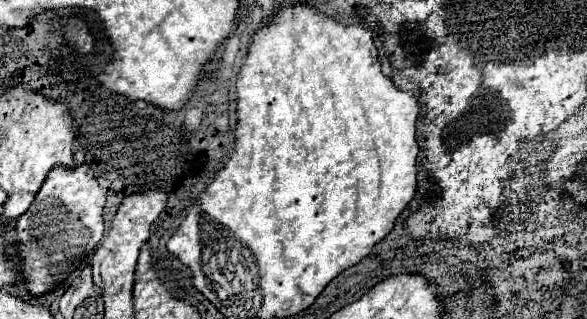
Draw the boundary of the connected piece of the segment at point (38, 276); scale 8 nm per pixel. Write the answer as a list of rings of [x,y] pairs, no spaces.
[[[89,166],[65,170],[53,168],[35,196],[29,210],[17,218],[17,252],[23,262],[23,278],[31,296],[53,292],[65,276],[69,276],[93,252],[103,236],[105,192],[97,180],[89,176]]]

